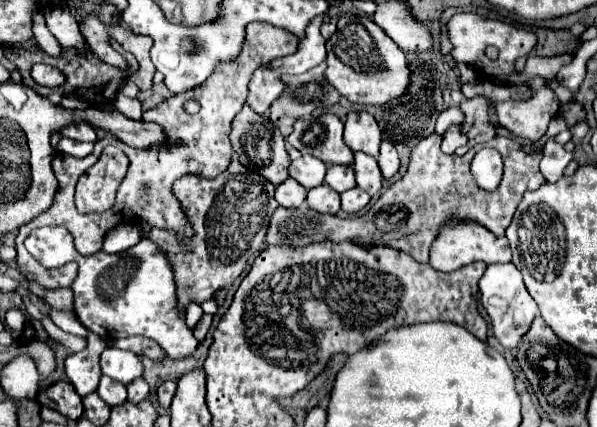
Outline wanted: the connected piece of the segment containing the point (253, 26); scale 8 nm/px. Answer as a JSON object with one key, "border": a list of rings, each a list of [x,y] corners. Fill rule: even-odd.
{"border":[[[250,23],[246,27],[244,49],[236,61],[220,63],[214,69],[214,73],[206,79],[206,83],[202,83],[200,87],[194,87],[192,91],[186,91],[180,95],[172,95],[172,97],[164,99],[158,107],[144,111],[142,121],[158,123],[162,127],[164,135],[168,135],[168,143],[166,143],[168,151],[156,151],[154,147],[144,149],[144,151],[132,149],[132,147],[122,149],[130,159],[130,167],[128,167],[128,175],[126,175],[124,183],[118,189],[116,205],[106,213],[80,215],[76,211],[76,205],[74,205],[76,181],[88,167],[92,167],[98,161],[102,149],[106,147],[106,137],[96,141],[94,151],[84,159],[76,159],[72,155],[58,153],[52,161],[54,175],[60,181],[60,189],[56,193],[54,205],[46,213],[42,213],[34,221],[30,221],[28,225],[20,227],[18,237],[16,237],[16,251],[18,251],[16,265],[18,265],[18,271],[24,275],[24,279],[34,281],[44,289],[70,289],[74,279],[76,279],[76,273],[78,273],[76,263],[66,263],[58,269],[44,269],[40,265],[30,265],[28,251],[24,249],[24,239],[28,237],[30,231],[44,227],[44,225],[66,227],[70,231],[70,235],[74,237],[74,245],[76,245],[76,251],[80,255],[92,255],[92,253],[100,251],[104,235],[112,227],[118,227],[120,223],[136,223],[138,225],[138,221],[146,221],[150,227],[172,231],[180,241],[190,239],[192,225],[188,223],[188,217],[184,215],[184,209],[180,207],[180,201],[176,199],[176,195],[172,195],[172,183],[176,179],[180,179],[180,175],[200,175],[202,179],[214,179],[216,175],[220,175],[220,171],[226,171],[228,163],[232,161],[232,147],[228,141],[232,119],[246,103],[248,83],[250,83],[256,67],[260,67],[260,63],[270,63],[272,59],[292,55],[292,53],[296,53],[296,47],[298,47],[298,41],[292,33],[270,27],[268,23]],[[200,93],[206,93],[206,95],[200,97]],[[186,101],[198,101],[200,111],[196,115],[188,115],[184,111]]]}

